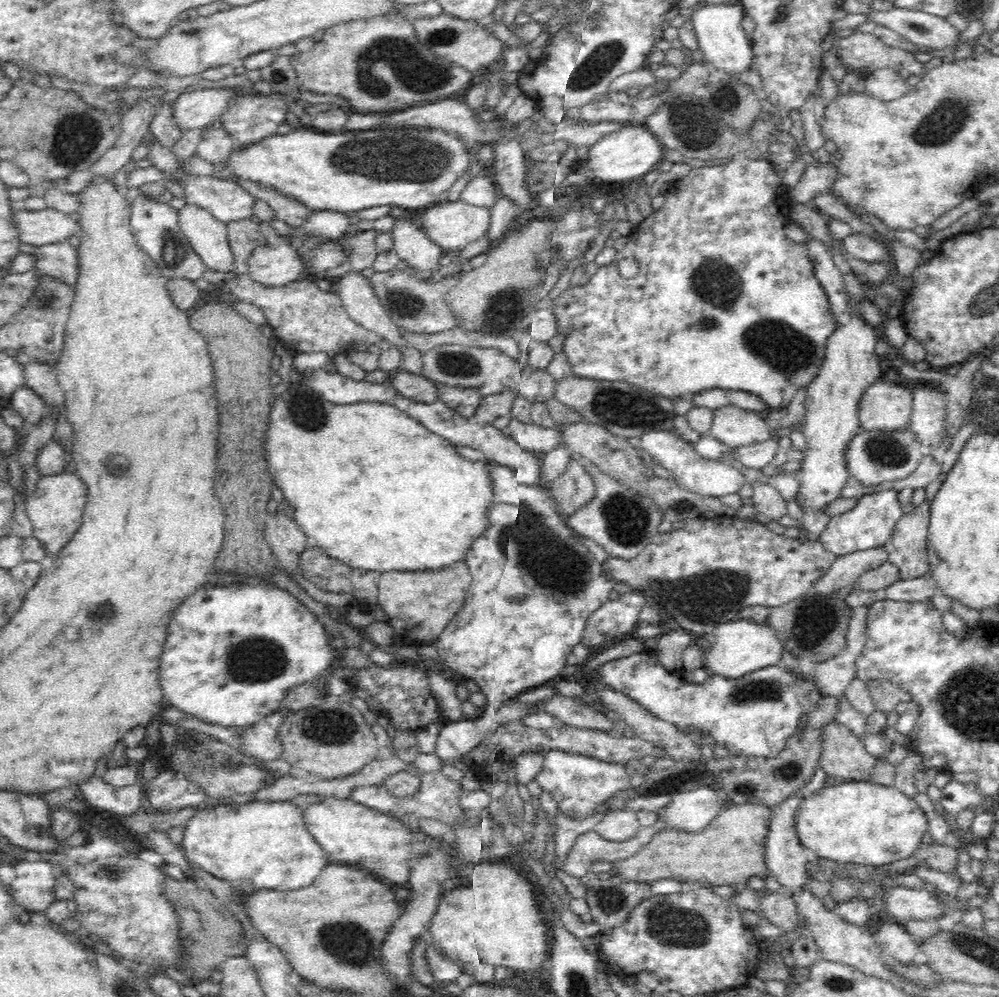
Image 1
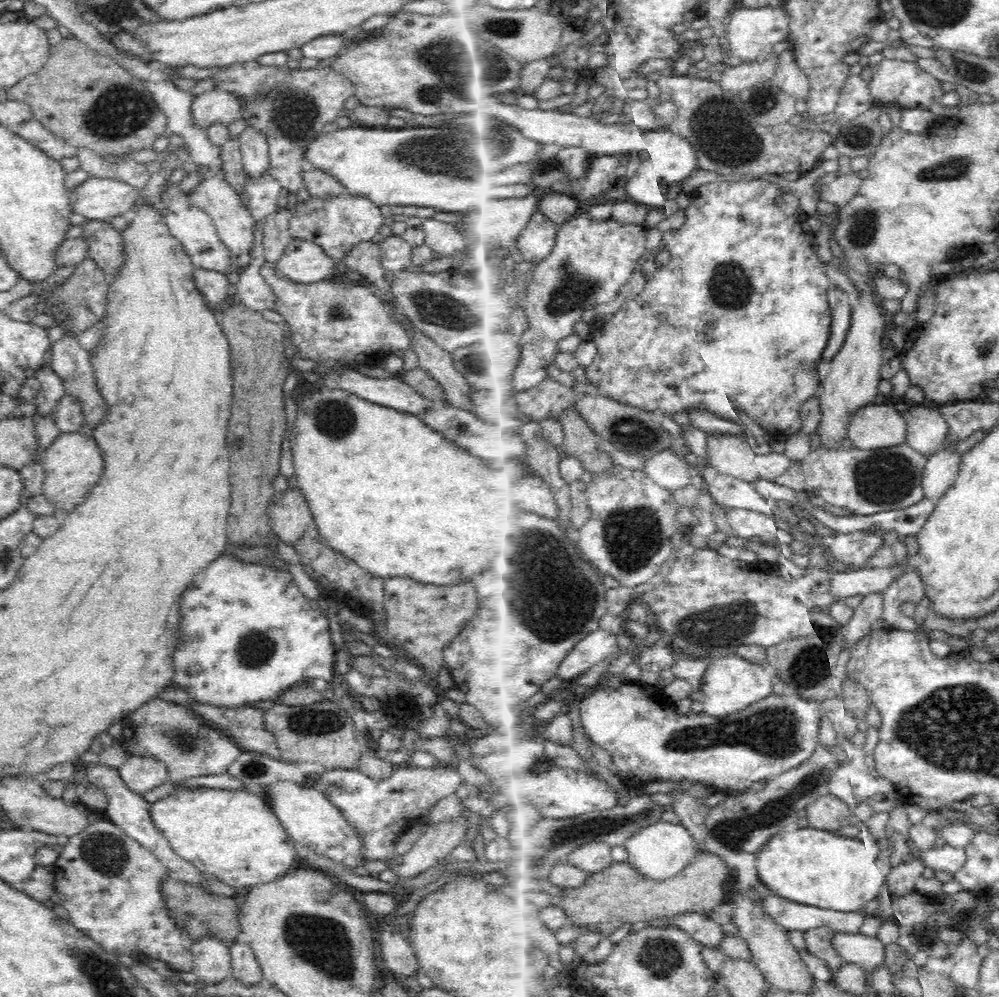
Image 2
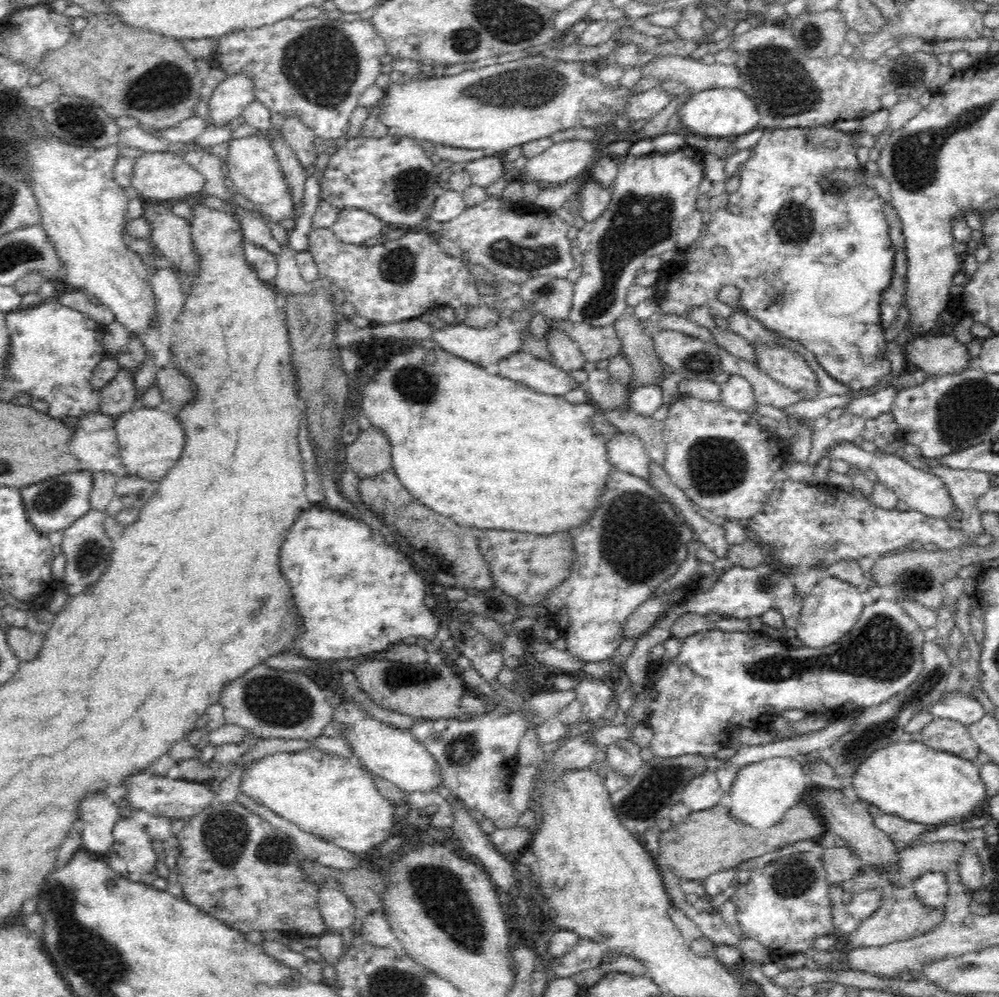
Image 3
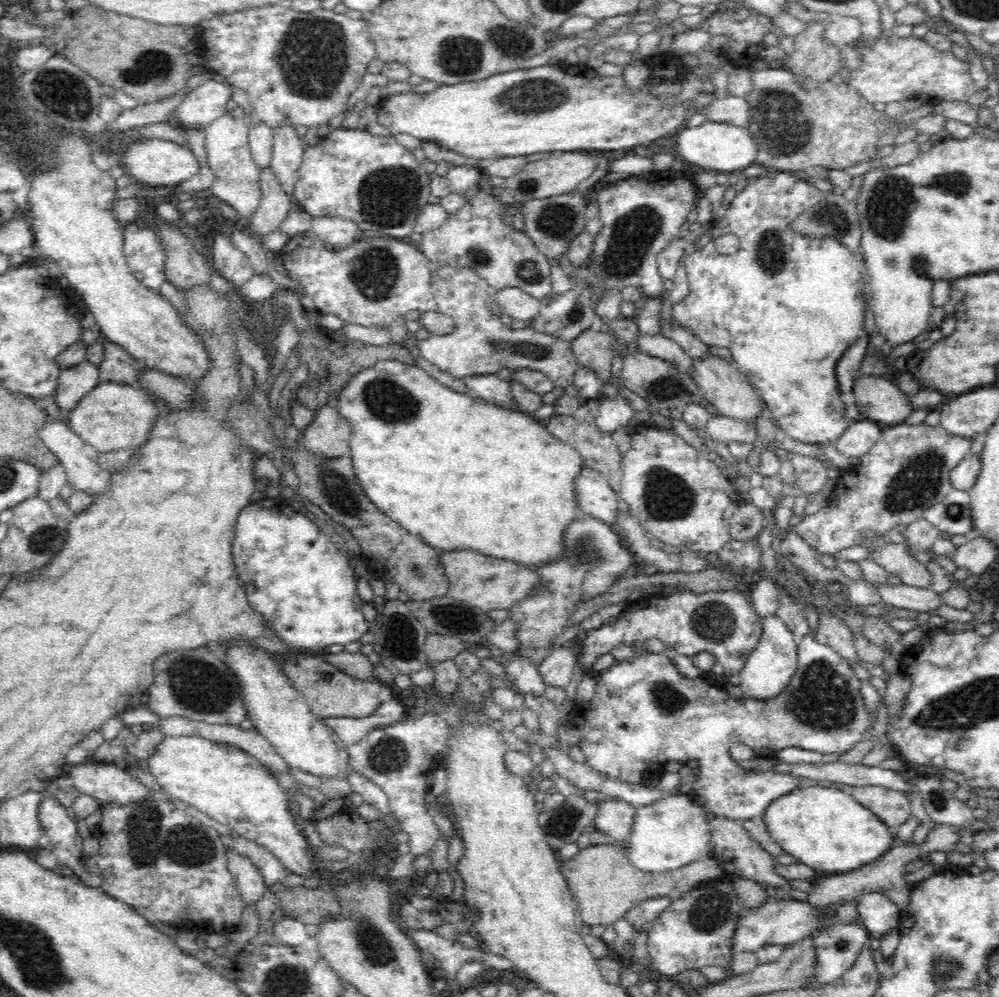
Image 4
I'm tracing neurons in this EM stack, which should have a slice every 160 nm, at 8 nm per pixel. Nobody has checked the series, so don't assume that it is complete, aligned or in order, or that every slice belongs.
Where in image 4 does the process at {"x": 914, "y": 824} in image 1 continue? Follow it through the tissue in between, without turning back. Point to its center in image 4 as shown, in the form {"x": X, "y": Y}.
{"x": 820, "y": 827}

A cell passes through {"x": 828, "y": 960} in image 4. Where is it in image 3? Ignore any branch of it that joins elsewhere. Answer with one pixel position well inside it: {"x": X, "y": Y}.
{"x": 932, "y": 888}

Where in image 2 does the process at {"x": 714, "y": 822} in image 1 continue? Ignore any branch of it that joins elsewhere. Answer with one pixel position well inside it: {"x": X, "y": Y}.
{"x": 622, "y": 893}

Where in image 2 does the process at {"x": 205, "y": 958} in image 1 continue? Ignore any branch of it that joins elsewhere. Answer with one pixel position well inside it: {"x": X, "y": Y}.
{"x": 197, "y": 912}

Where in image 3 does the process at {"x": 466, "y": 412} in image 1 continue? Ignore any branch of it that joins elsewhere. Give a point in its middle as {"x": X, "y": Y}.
{"x": 565, "y": 354}

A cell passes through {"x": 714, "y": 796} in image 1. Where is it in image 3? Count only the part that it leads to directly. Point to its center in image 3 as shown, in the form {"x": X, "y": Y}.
{"x": 764, "y": 792}

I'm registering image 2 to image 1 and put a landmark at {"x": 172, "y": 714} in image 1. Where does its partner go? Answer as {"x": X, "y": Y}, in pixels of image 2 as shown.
{"x": 163, "y": 695}

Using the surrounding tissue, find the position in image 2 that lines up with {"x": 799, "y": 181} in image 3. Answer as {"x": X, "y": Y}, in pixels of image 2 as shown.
{"x": 741, "y": 232}

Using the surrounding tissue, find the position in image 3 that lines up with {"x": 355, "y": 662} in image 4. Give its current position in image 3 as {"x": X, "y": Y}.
{"x": 420, "y": 657}

